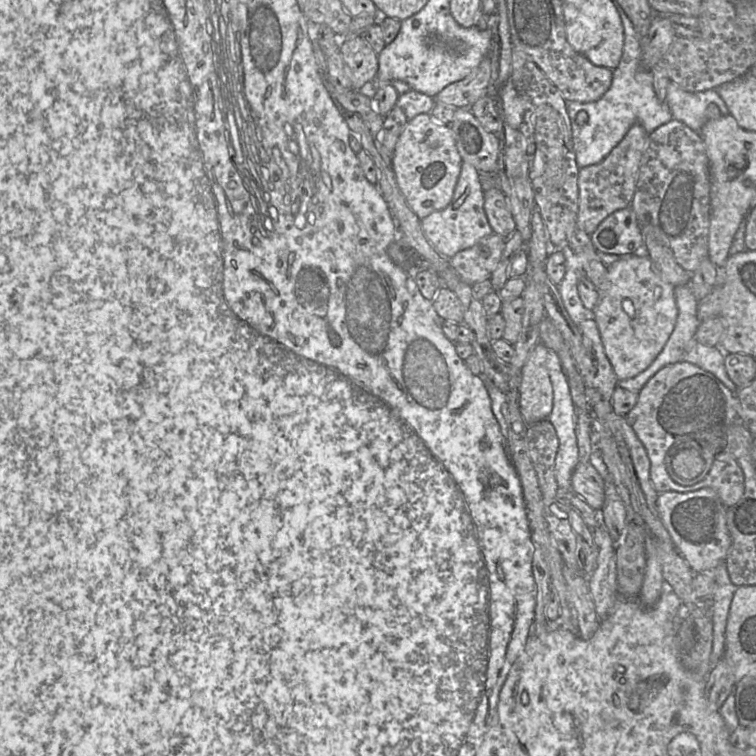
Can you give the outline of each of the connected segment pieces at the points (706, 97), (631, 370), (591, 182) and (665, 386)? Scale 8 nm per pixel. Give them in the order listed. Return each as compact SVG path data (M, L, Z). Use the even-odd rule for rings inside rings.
M673 81L667 87L666 103L674 119L696 132L700 132L701 127L710 119L707 114L709 104L716 104L722 115L730 114L716 90L689 92Z
M632 254L608 266L598 293L594 314L605 353L618 381L633 378L651 365L675 327L675 287L661 278L648 255Z
M638 123L634 124L619 144L600 163L579 170L577 228L591 235L610 214L630 206L635 194L647 140L648 133L645 128Z
M688 362L664 366L638 392L637 403L626 420L647 451L651 482L659 494L712 488L727 508L742 498L744 473L735 458L724 451L726 431L739 420L739 401L715 375ZM690 440L700 446L699 454L705 462L703 471L709 472L702 481L682 486L669 476L665 457L675 443Z

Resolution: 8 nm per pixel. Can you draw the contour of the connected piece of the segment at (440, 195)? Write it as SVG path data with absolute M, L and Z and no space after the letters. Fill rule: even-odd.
M421 113L408 120L397 140L391 161L397 185L419 219L450 204L463 160L449 125L437 122L431 113Z

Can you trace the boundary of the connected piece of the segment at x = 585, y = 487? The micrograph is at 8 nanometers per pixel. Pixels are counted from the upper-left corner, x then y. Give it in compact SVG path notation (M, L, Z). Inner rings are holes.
M579 462L571 477L571 489L595 511L602 509L605 500L605 481L591 462Z

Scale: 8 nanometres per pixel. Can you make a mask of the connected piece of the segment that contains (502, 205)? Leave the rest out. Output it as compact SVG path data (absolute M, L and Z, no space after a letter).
M500 188L484 191L484 211L493 233L505 239L516 230L509 202Z

